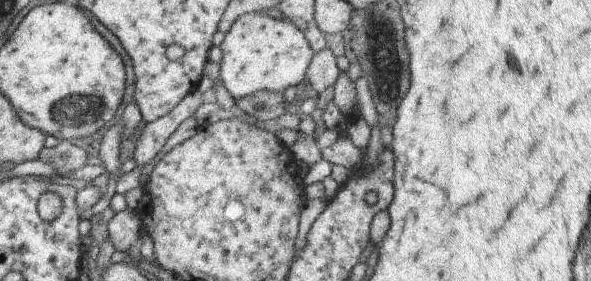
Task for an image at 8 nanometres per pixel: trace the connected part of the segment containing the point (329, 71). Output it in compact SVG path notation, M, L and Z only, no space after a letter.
M325 47L322 51L312 55L305 77L310 84L311 90L318 95L334 85L338 72L335 57Z

